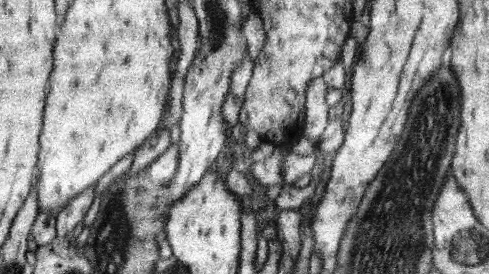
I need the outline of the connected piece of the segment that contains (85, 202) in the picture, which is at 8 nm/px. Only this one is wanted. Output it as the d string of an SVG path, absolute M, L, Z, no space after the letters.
M97 183L83 189L57 213L56 236L71 235L75 227L84 219L95 198Z

